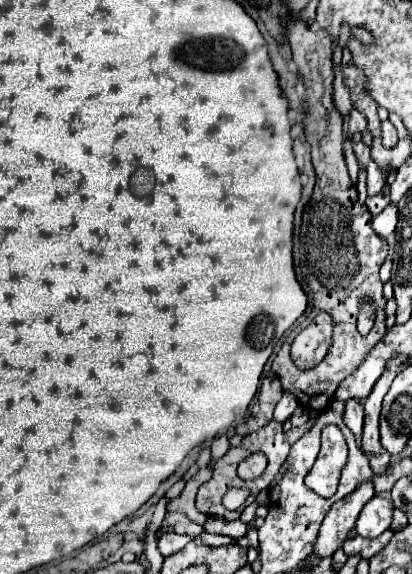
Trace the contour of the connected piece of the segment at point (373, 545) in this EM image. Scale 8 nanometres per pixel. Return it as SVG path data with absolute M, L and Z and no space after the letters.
M386 530L382 536L378 538L362 538L362 536L356 536L352 540L346 540L343 543L343 550L346 550L346 554L360 554L362 558L372 558L376 552L380 552L392 538L392 530Z

